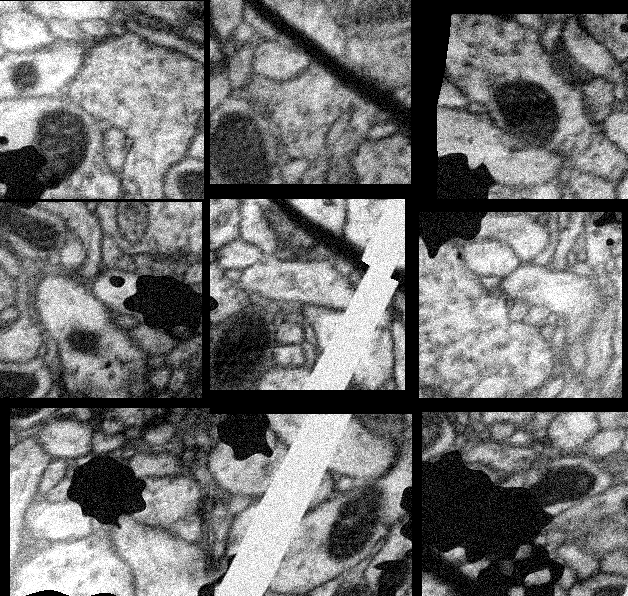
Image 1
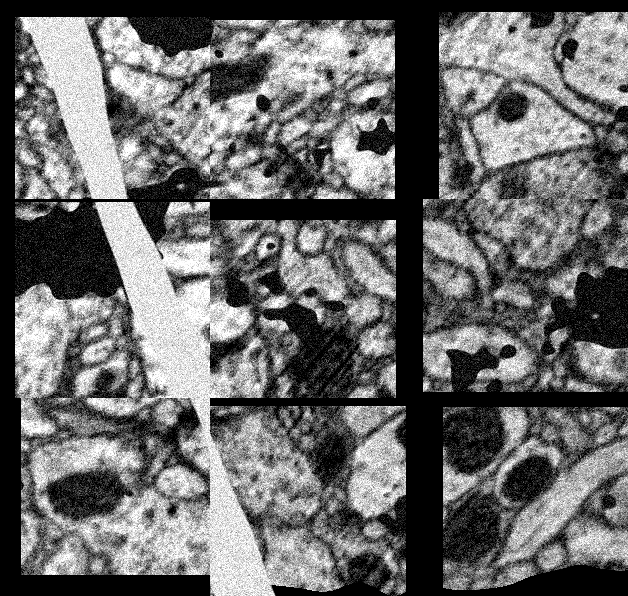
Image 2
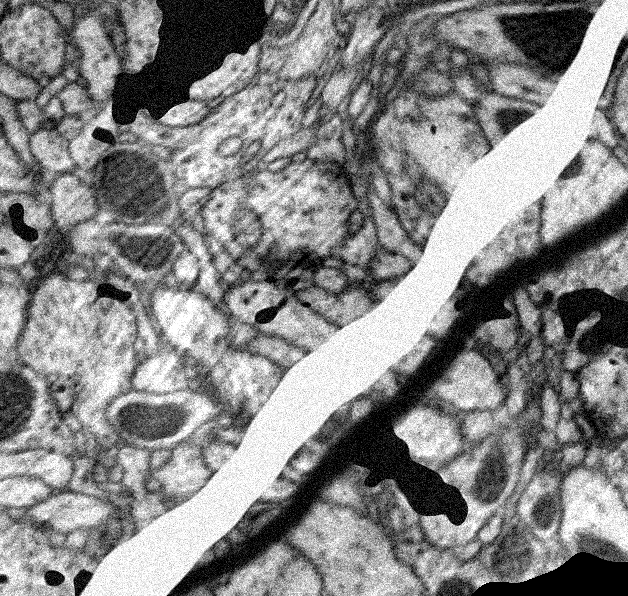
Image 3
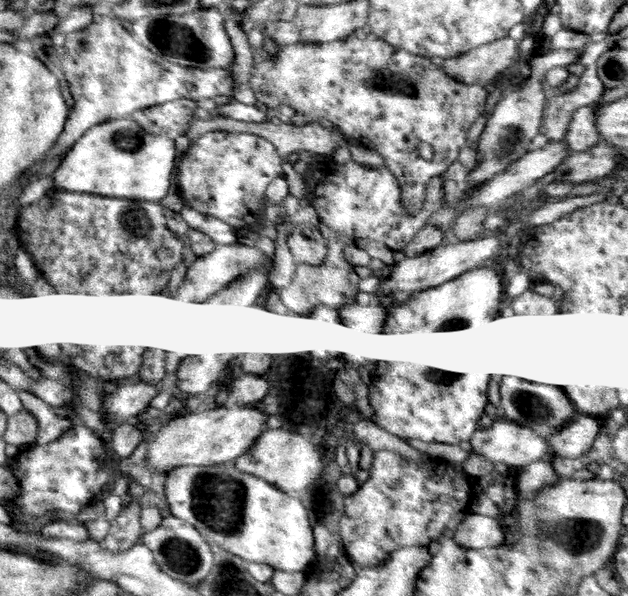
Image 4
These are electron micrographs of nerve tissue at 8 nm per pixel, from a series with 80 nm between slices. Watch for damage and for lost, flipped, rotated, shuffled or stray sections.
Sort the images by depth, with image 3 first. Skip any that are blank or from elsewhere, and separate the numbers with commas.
3, 1, 4, 2

